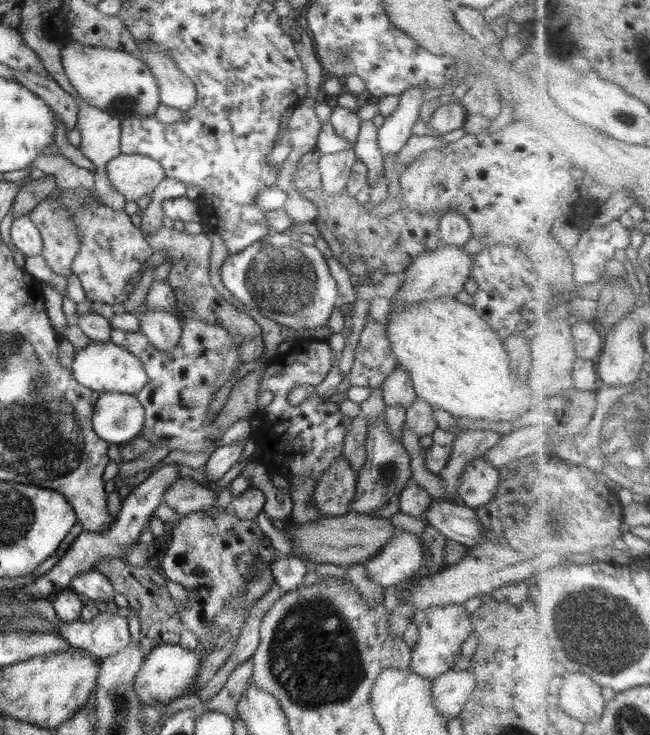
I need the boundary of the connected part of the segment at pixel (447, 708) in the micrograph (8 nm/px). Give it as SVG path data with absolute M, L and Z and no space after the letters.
M453 668L432 681L432 702L444 718L457 718L462 712L466 701L472 697L476 682L468 670Z

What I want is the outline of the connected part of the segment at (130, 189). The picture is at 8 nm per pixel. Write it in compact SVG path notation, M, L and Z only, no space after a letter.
M120 153L106 164L110 185L126 200L148 196L167 176L156 160L139 154Z

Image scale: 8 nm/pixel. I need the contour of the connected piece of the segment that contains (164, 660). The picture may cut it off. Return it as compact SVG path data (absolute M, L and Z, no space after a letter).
M160 644L152 648L143 660L136 678L134 678L134 693L143 704L154 706L154 704L166 704L170 700L176 700L194 690L196 678L200 672L200 657L198 650L186 649L175 644Z

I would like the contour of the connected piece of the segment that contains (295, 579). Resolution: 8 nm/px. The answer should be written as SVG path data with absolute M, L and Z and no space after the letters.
M278 555L271 564L274 582L285 590L285 592L295 591L304 582L304 576L308 571L306 563L295 555Z

